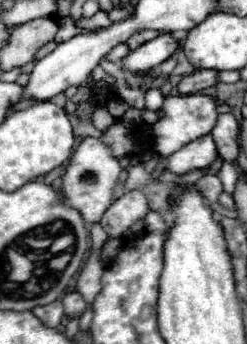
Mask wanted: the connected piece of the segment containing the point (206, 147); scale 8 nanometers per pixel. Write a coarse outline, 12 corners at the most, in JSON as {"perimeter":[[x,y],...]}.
{"perimeter":[[211,136],[189,142],[165,162],[167,172],[207,170],[217,158]]}

